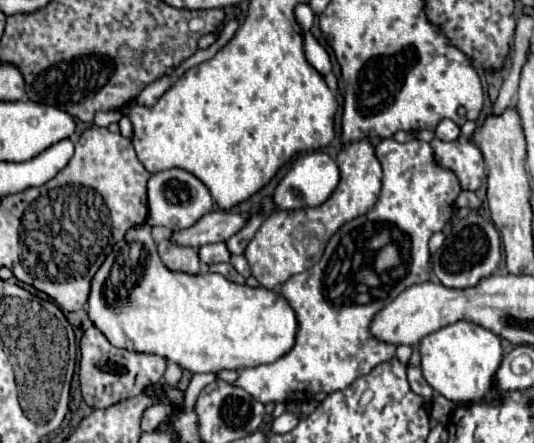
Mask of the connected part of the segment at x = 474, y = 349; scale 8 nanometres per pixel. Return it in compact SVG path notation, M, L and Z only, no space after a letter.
M456 321L426 335L420 341L420 353L424 379L432 385L434 391L452 403L490 403L500 395L498 387L492 385L496 369L502 363L504 349L492 331L470 321Z

